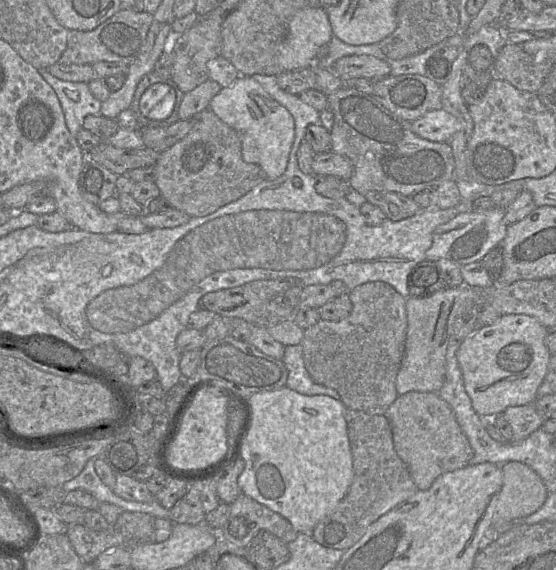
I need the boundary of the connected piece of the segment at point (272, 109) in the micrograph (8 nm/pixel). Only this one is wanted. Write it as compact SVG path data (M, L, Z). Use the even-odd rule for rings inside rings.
M239 76L232 86L222 88L213 97L209 109L239 134L243 160L259 165L265 180L274 180L285 172L294 141L294 119L260 83L249 76Z

